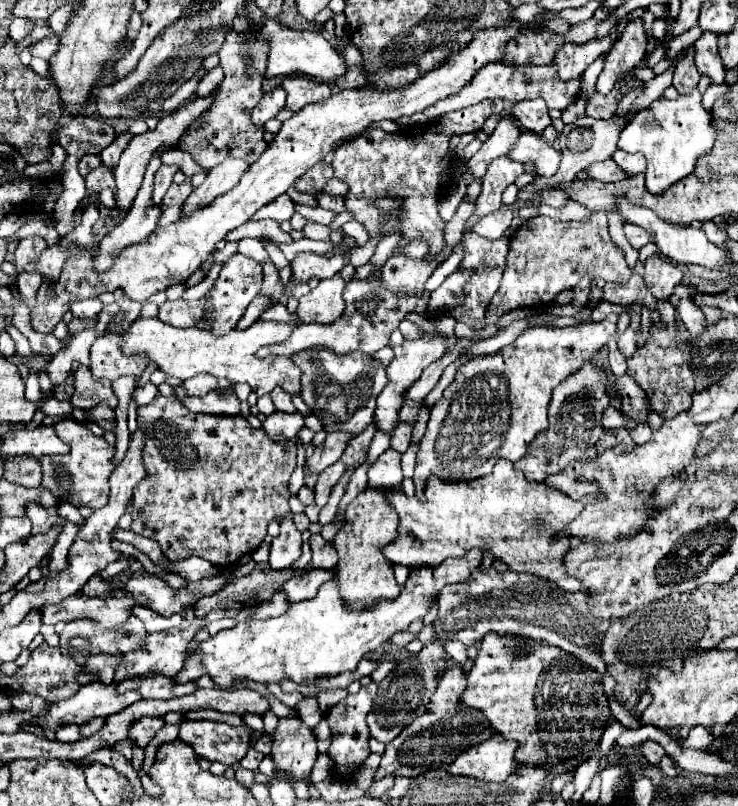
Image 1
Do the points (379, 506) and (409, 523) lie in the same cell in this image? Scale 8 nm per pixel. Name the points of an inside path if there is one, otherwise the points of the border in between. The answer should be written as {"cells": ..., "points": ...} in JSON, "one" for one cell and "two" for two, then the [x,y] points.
{"cells":"two","points":[[382,490],[383,495],[387,497],[392,508],[396,509],[399,516],[398,536],[383,549],[383,553],[388,557],[388,560],[395,564]]}

